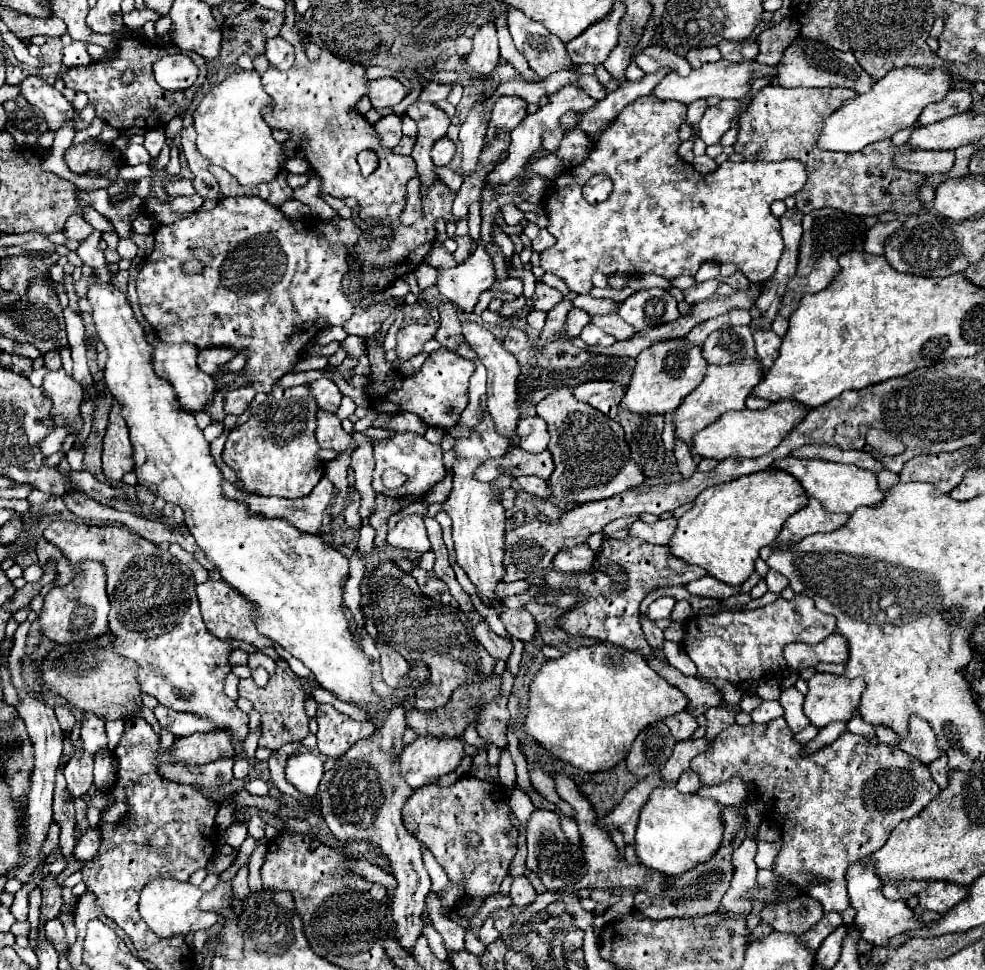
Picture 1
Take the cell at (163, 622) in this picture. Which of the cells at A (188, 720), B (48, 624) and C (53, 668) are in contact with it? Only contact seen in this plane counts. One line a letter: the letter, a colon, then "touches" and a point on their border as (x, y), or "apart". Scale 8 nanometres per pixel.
A: touches (189, 712)
B: touches (106, 584)
C: touches (127, 657)

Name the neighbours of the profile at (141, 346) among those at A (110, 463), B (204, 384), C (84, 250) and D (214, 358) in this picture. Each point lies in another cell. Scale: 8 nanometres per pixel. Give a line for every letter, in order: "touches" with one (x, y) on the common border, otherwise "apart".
A: touches (129, 439)
B: touches (169, 382)
C: touches (98, 279)
D: apart

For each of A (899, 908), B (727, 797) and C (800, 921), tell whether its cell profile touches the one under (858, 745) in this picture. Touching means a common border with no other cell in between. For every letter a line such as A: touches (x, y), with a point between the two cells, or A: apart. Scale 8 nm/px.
A: touches (845, 875)
B: touches (730, 778)
C: touches (814, 899)

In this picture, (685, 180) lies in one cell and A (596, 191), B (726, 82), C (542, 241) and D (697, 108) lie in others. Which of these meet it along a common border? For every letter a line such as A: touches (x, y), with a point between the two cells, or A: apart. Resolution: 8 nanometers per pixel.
A: touches (609, 193)
B: touches (668, 100)
C: touches (554, 240)
D: touches (684, 114)

